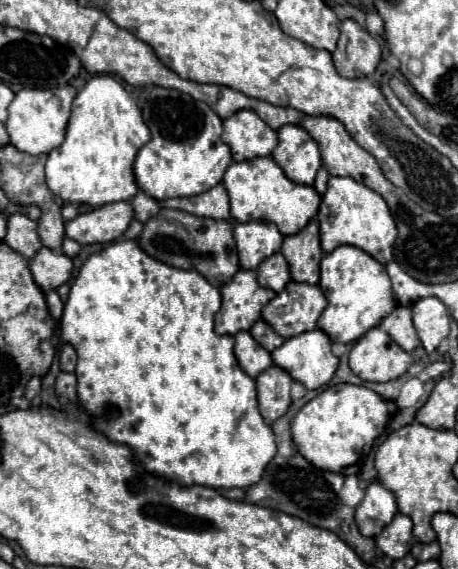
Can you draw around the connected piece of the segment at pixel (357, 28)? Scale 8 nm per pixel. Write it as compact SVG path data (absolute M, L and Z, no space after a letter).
M345 19L341 23L341 37L337 41L337 49L331 53L333 55L333 65L341 77L347 79L357 79L357 77L367 77L375 71L379 59L381 59L381 47L379 43L353 19Z

